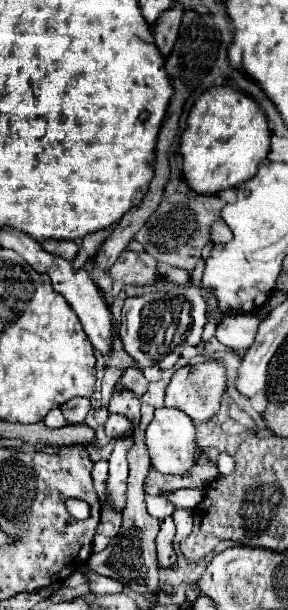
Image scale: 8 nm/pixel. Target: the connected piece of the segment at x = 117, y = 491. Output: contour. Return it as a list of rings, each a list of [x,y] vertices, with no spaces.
[[[133,436],[129,438],[117,438],[113,442],[113,452],[109,458],[109,494],[111,494],[111,504],[117,510],[125,508],[125,488],[127,488],[127,450],[133,444]]]

